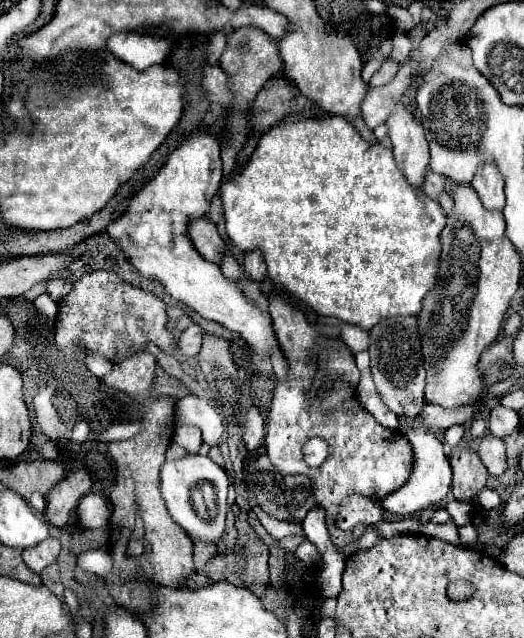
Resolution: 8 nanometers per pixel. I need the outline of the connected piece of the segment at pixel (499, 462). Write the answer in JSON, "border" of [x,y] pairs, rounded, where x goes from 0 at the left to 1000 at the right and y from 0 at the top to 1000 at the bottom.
{"border":[[[924,683],[912,702],[912,715],[931,734],[931,743],[954,746],[966,737],[966,702],[962,693],[947,683]]]}

